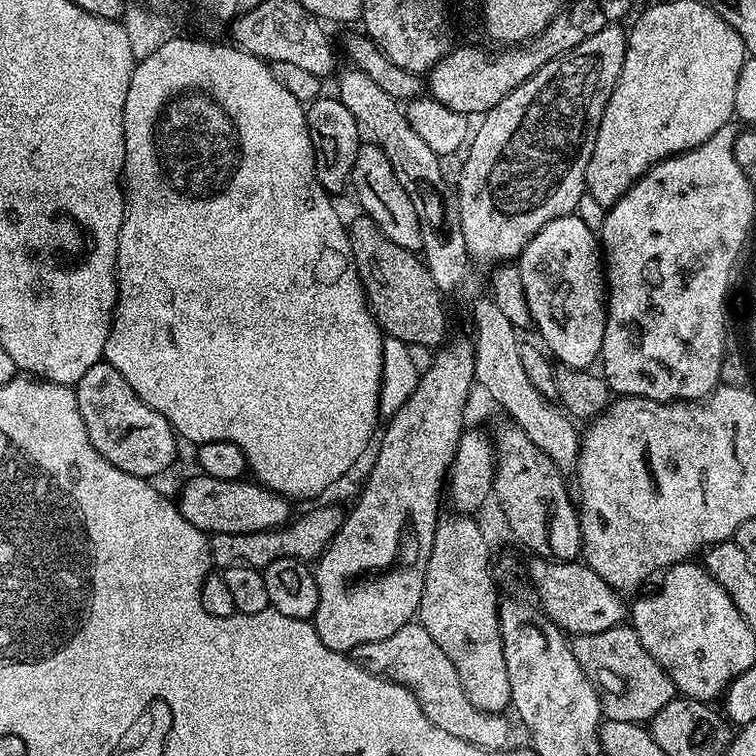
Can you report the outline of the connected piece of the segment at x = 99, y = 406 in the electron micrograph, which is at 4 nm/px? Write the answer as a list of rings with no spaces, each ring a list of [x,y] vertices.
[[[106,362],[90,366],[74,385],[74,391],[82,422],[86,422],[86,434],[90,434],[94,450],[98,450],[106,462],[126,474],[145,478],[156,478],[152,476],[166,471],[175,462],[178,445],[175,428],[158,414],[158,410],[150,410],[150,406],[130,390],[130,382],[126,382],[114,366]]]

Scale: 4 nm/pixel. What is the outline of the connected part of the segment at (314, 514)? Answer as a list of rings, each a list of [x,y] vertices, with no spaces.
[[[312,508],[309,512],[304,512],[300,520],[293,519],[282,528],[271,528],[261,532],[251,532],[250,534],[218,534],[211,533],[208,542],[208,554],[211,563],[217,564],[220,570],[241,564],[251,568],[263,569],[270,566],[278,558],[294,558],[305,562],[319,561],[320,555],[324,553],[329,542],[338,534],[342,526],[345,509],[340,508]]]

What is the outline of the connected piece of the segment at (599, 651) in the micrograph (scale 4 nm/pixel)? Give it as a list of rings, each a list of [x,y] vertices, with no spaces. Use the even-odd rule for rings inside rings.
[[[627,623],[615,624],[610,630],[596,634],[582,633],[571,641],[571,645],[582,670],[596,685],[603,715],[609,720],[644,724],[678,695],[666,670],[654,662],[646,646],[638,642],[638,634]]]

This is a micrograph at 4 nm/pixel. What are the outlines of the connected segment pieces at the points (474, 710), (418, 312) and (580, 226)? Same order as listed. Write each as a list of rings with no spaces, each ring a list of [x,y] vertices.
[[[419,622],[402,626],[402,630],[394,630],[390,638],[378,638],[378,642],[362,642],[362,646],[352,648],[350,655],[355,664],[362,666],[362,670],[392,680],[410,690],[410,694],[414,694],[422,706],[426,718],[434,722],[438,730],[454,734],[454,738],[462,738],[495,754],[500,754],[504,747],[507,749],[513,743],[507,715],[478,710],[478,706],[466,698],[466,690],[462,690],[454,662],[446,658],[442,646],[438,646],[438,642],[426,634]]]
[[[357,215],[352,224],[348,226],[348,241],[351,242],[351,250],[354,254],[355,266],[359,272],[359,278],[364,286],[365,299],[372,311],[372,316],[382,332],[391,339],[402,341],[404,344],[418,348],[418,346],[439,347],[446,338],[446,316],[442,308],[444,294],[438,290],[437,283],[431,277],[429,268],[423,259],[405,247],[395,245],[383,234],[382,230],[369,216]]]
[[[583,215],[554,218],[554,222],[542,226],[542,230],[538,230],[538,234],[534,234],[534,238],[530,238],[528,245],[520,251],[518,267],[522,274],[522,286],[526,286],[526,302],[530,306],[532,324],[544,339],[543,347],[561,365],[591,369],[600,358],[608,317],[606,264],[602,259],[602,245],[597,233],[586,226]]]

